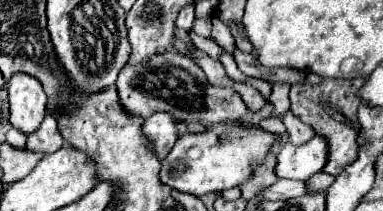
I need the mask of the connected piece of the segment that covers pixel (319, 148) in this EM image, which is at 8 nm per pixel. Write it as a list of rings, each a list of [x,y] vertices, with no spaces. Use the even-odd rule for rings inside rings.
[[[315,135],[305,145],[283,145],[277,153],[275,175],[285,179],[307,181],[311,175],[319,173],[327,163],[327,141],[321,135]]]

